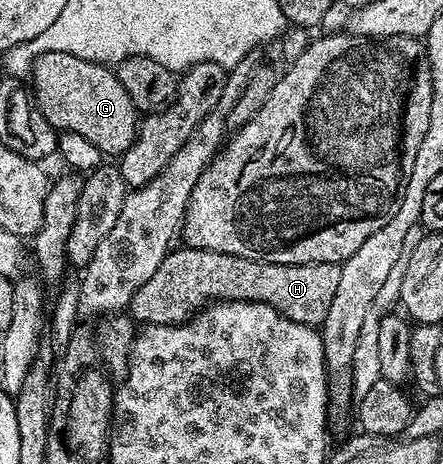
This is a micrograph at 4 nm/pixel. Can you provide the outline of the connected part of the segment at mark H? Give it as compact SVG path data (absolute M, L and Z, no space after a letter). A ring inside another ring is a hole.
M176 247L164 256L158 271L154 271L138 291L134 291L130 316L133 321L144 325L182 325L209 303L261 301L291 321L319 327L323 325L326 311L330 311L330 303L338 292L339 274L340 265L334 263L283 265L209 249Z

